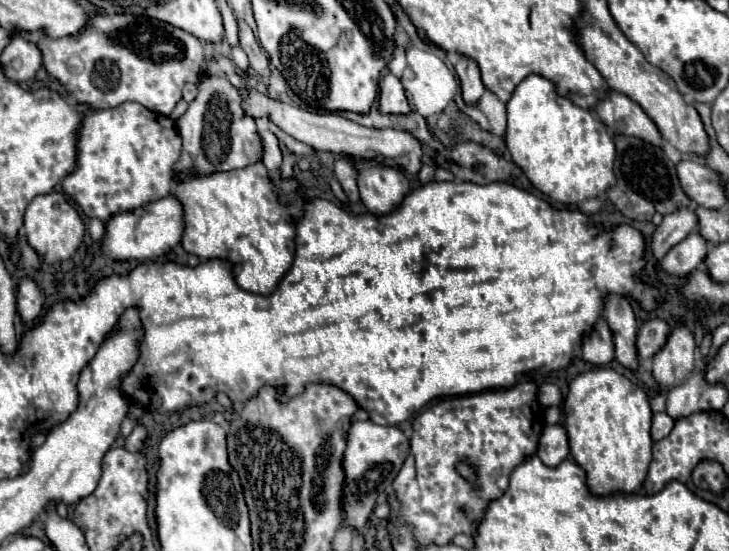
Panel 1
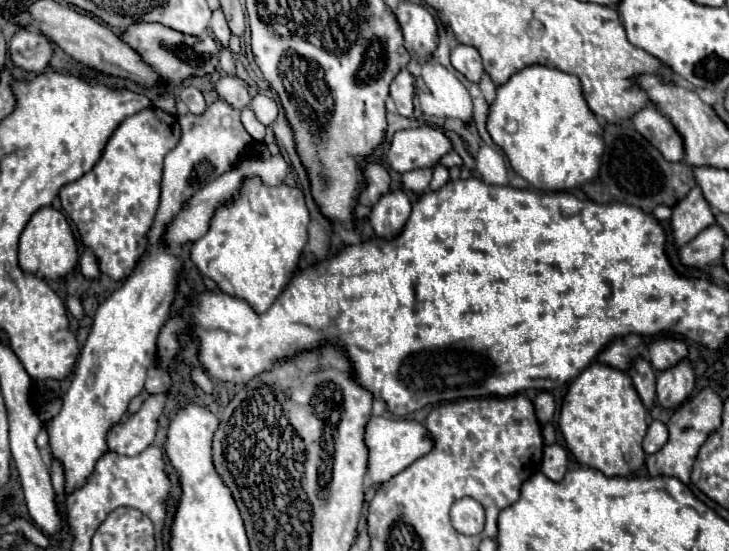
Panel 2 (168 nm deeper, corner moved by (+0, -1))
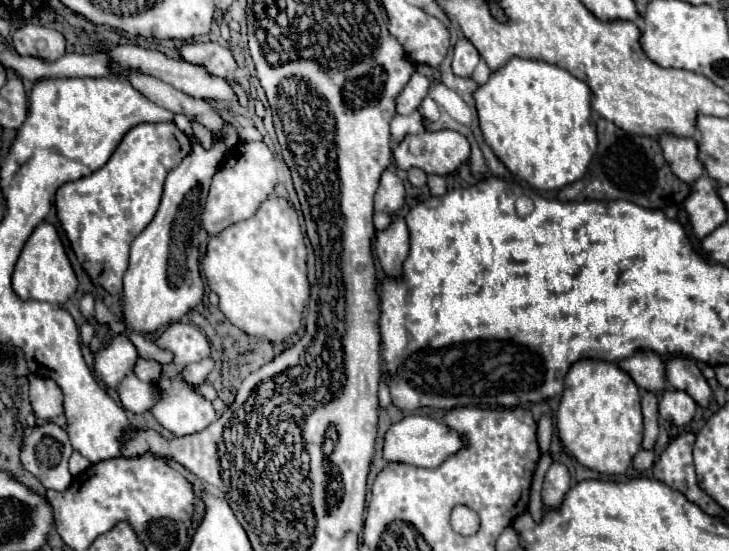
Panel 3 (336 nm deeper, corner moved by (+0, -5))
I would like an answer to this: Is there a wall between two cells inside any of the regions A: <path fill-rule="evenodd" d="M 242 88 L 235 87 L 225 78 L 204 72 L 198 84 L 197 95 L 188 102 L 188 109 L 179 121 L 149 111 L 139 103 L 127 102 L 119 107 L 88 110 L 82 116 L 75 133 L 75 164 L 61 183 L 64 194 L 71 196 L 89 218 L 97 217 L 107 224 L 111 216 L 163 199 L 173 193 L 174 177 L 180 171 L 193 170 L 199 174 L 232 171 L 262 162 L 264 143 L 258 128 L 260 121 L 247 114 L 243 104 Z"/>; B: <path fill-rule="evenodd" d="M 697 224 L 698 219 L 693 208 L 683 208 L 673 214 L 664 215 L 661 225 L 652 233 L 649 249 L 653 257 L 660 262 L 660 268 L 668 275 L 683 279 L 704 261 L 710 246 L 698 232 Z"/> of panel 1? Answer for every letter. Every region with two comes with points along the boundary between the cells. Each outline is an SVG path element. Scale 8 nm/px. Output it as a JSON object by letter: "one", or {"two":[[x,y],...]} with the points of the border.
{"A":{"two":[[176,121],[181,139],[180,156],[173,167],[176,172]]},"B":{"two":[[696,230],[691,230],[660,261]]}}

